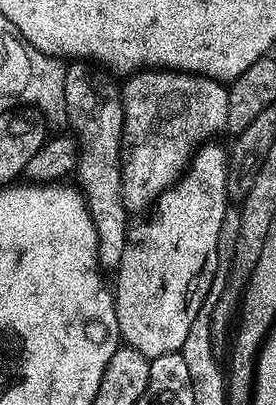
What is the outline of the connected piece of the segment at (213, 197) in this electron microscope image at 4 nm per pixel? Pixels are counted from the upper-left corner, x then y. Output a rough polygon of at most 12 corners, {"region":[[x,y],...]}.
{"region":[[203,145],[112,284],[121,343],[181,352],[219,275],[227,149]]}

